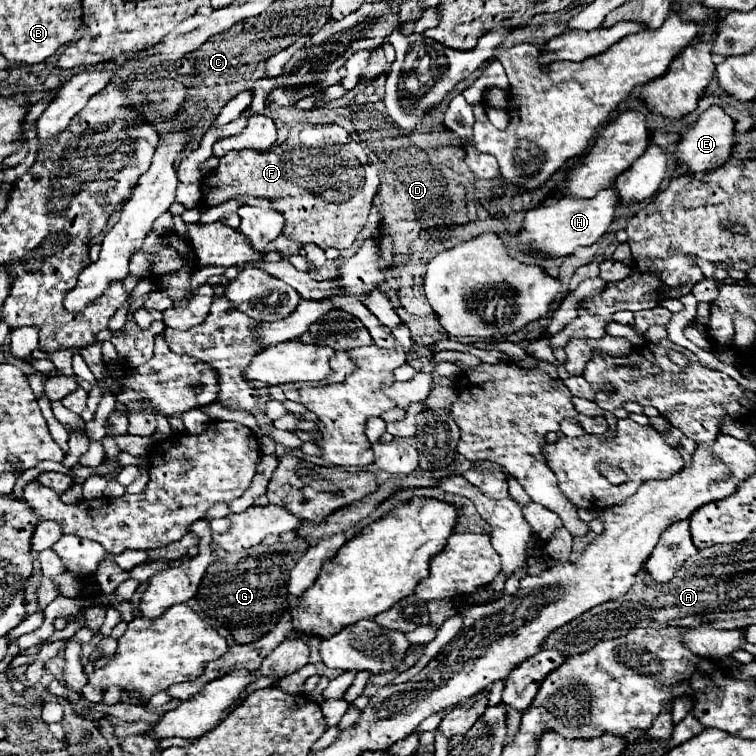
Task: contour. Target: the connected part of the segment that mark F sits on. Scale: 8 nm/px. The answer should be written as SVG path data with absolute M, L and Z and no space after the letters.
M306 123L300 127L298 147L282 143L268 153L254 149L228 151L220 159L218 173L208 173L202 179L202 195L206 207L220 205L240 195L266 197L274 201L276 209L284 215L284 235L298 245L316 243L322 249L346 249L366 225L378 185L378 169L360 153L358 143L352 141L342 127L334 123Z

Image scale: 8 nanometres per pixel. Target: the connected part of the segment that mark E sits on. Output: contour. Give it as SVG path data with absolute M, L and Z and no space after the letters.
M712 105L708 111L704 111L700 115L700 119L694 123L694 127L686 135L682 135L682 139L676 147L678 163L686 163L688 171L700 179L706 169L714 169L716 165L722 165L730 159L732 147L734 147L734 135L736 135L734 119L720 105Z

